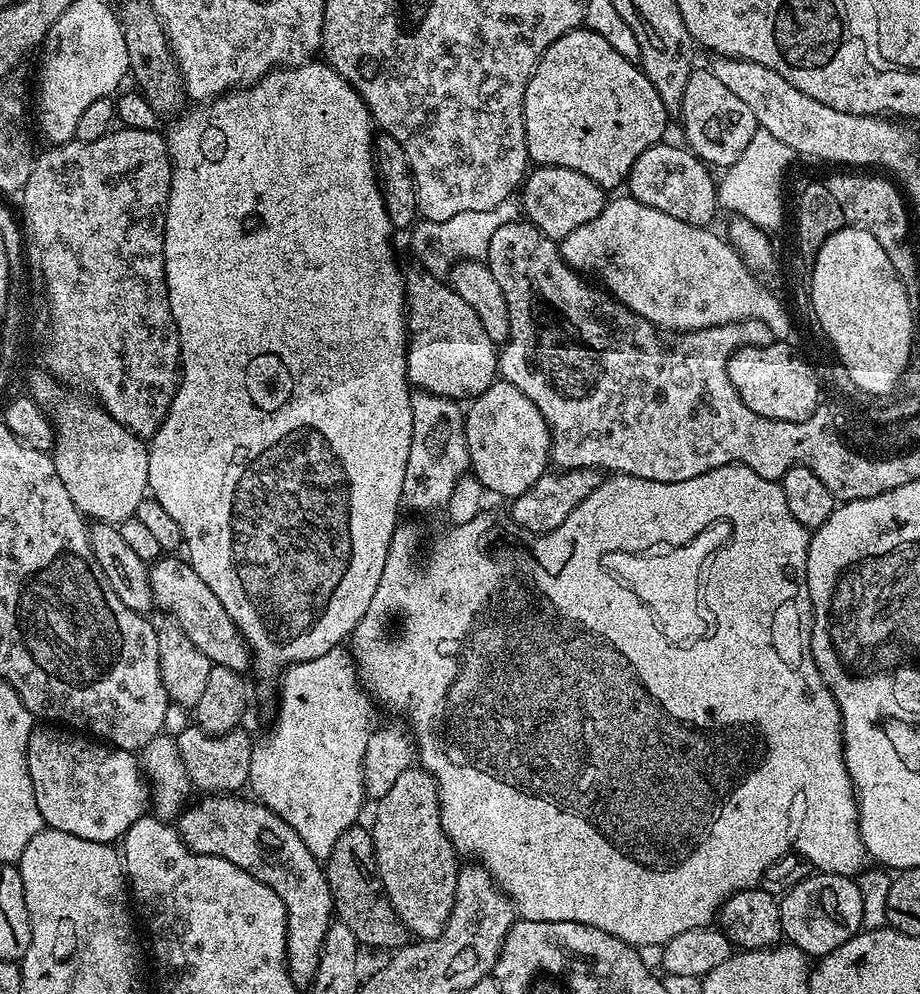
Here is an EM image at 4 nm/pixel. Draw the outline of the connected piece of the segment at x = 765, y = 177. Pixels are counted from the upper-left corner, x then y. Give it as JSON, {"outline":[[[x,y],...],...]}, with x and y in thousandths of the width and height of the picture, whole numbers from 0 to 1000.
{"outline":[[[823,128],[815,147],[792,169],[786,170],[780,181],[780,205],[784,210],[797,213],[797,218],[814,221],[820,227],[840,231],[852,221],[852,172],[861,165],[863,154],[854,143],[841,139],[837,131]]]}

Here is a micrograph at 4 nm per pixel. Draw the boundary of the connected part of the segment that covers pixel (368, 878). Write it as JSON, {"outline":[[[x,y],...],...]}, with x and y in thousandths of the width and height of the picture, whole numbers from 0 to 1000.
{"outline":[[[384,831],[363,847],[357,864],[351,870],[352,881],[357,884],[363,922],[387,941],[388,950],[400,954],[429,956],[445,949],[446,939],[433,924],[428,911],[417,898],[413,881],[409,878],[409,860],[403,836],[399,832]]]}

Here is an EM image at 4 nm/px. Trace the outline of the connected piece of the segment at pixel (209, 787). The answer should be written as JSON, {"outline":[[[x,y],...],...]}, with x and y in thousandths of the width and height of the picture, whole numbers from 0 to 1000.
{"outline":[[[207,730],[190,740],[193,759],[198,759],[210,794],[217,796],[218,793],[222,799],[257,799],[262,796],[261,792],[270,789],[276,744],[265,735],[264,731],[259,731],[240,740],[229,740],[215,730]]]}

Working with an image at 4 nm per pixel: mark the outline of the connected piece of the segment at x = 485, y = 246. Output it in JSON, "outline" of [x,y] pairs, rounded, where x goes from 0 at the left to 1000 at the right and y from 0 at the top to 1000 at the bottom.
{"outline":[[[560,200],[547,201],[537,211],[524,211],[523,213],[508,213],[507,215],[493,215],[493,219],[485,219],[485,223],[472,223],[458,220],[447,230],[448,254],[458,271],[468,274],[471,278],[482,279],[491,267],[502,262],[525,263],[533,252],[533,239],[537,239],[541,227],[550,227],[555,221],[566,216],[567,209]]]}

